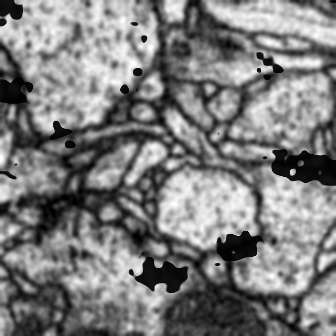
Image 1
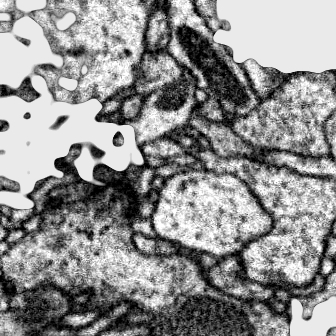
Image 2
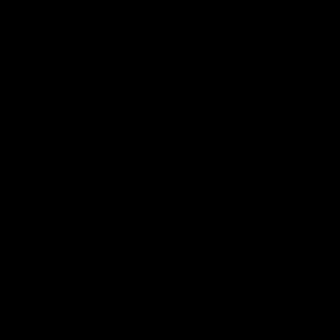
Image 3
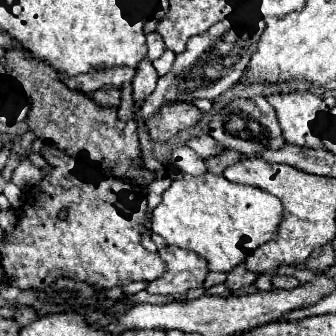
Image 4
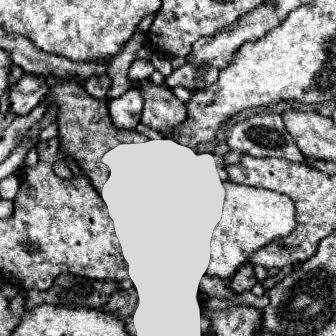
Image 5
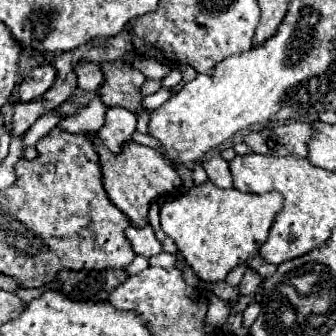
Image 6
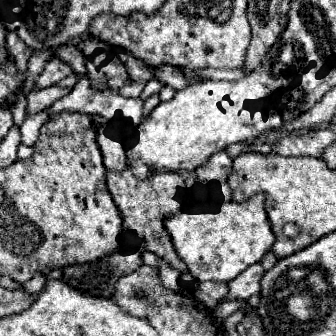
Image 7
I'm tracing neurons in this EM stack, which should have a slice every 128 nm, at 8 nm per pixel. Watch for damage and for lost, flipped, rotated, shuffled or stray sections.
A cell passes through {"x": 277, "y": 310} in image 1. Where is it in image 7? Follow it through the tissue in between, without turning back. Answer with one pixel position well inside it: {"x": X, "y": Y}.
{"x": 247, "y": 285}

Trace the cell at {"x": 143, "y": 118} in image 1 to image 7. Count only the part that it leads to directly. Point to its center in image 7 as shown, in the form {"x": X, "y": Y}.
{"x": 72, "y": 55}

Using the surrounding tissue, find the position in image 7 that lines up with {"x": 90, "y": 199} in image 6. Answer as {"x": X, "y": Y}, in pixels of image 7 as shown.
{"x": 90, "y": 199}

